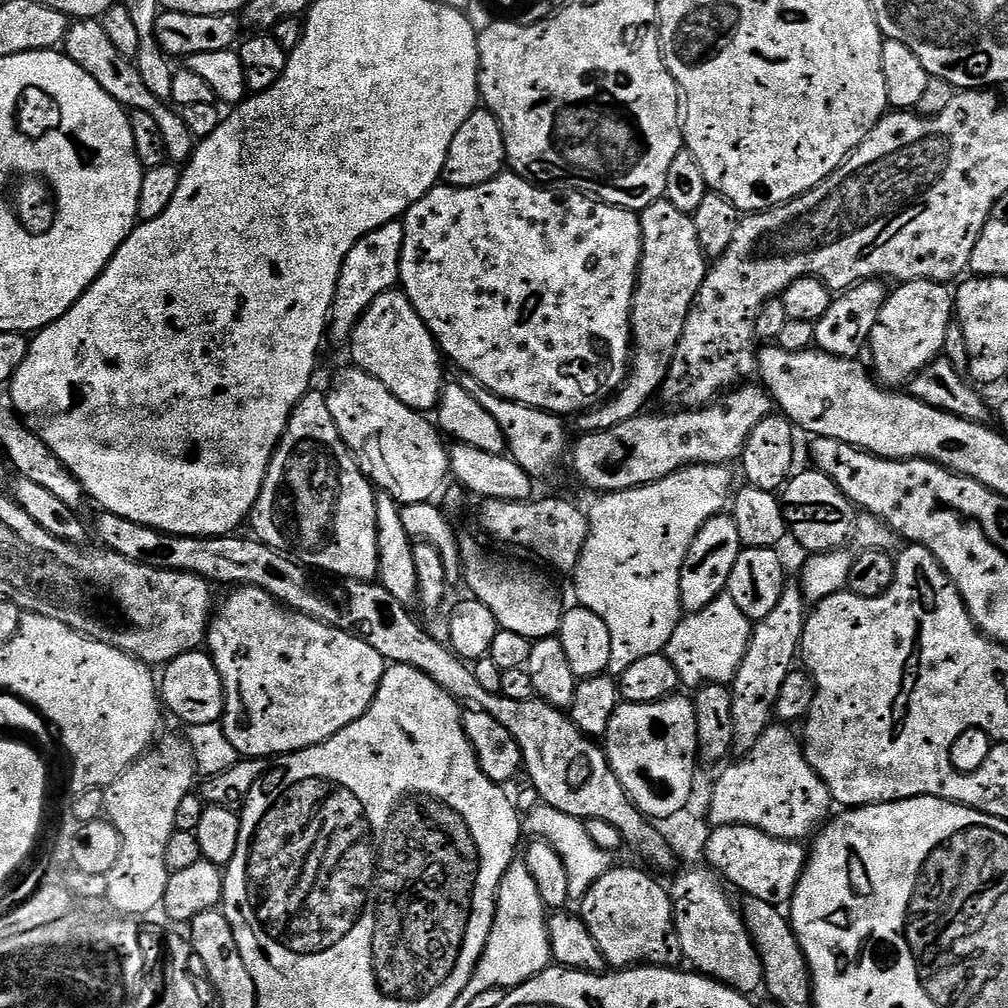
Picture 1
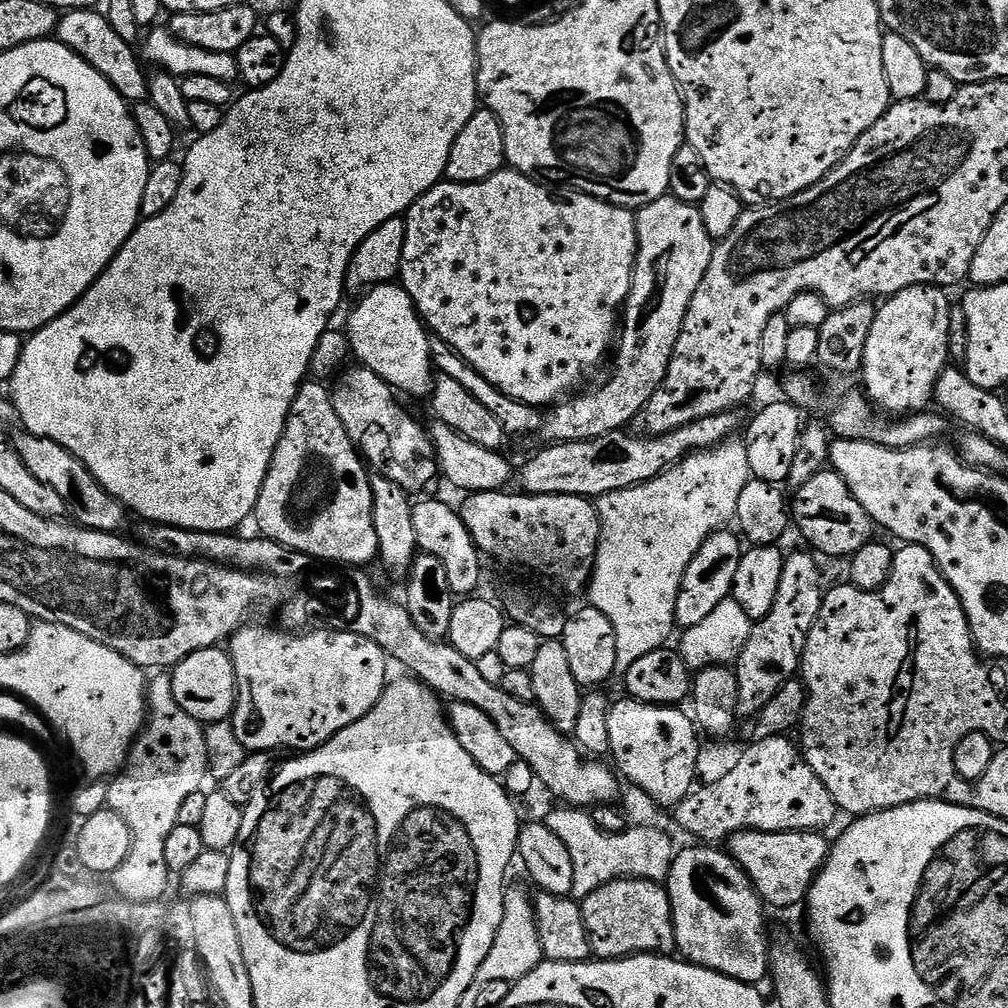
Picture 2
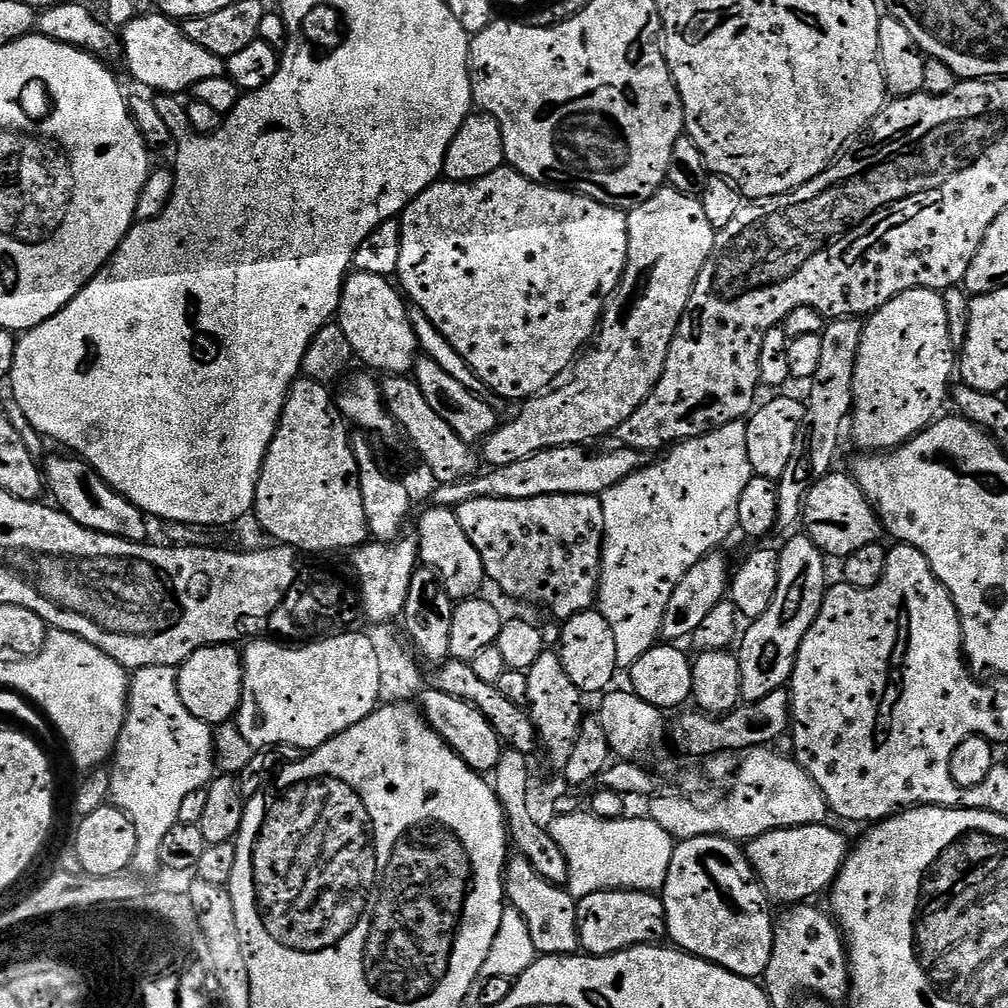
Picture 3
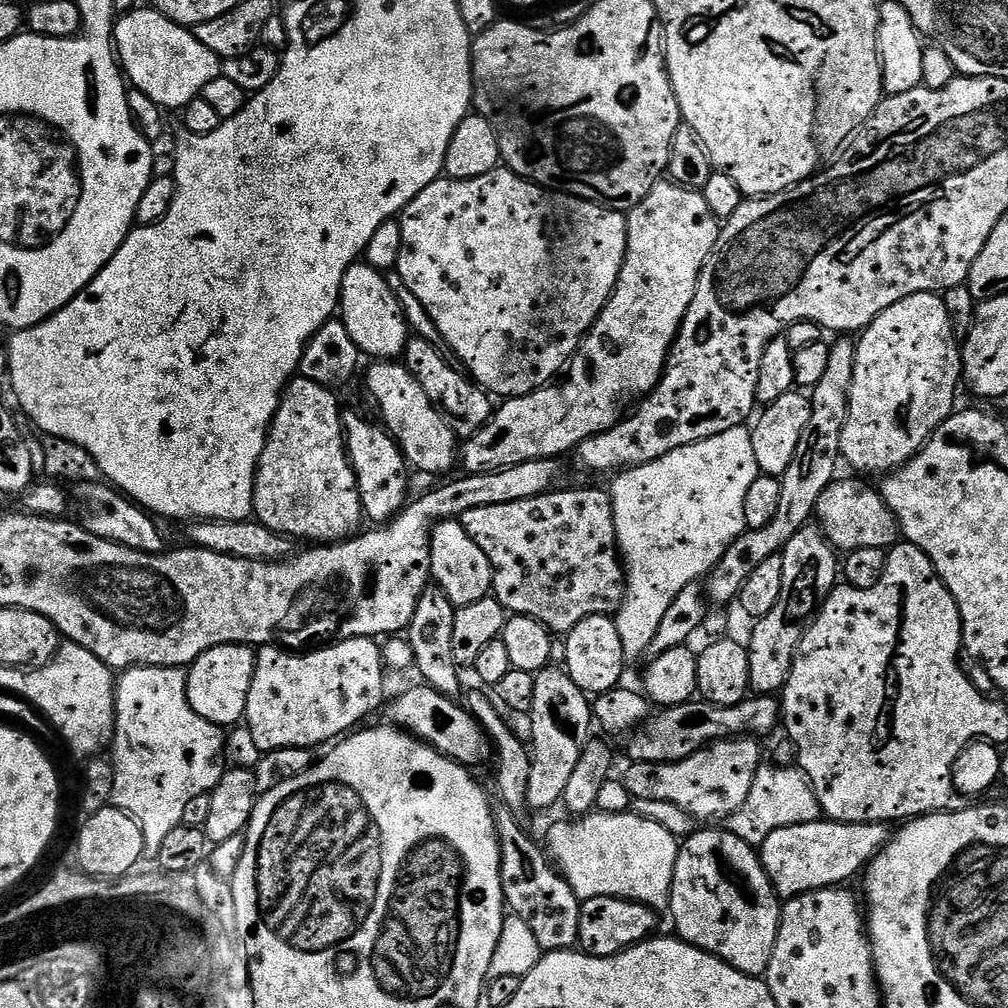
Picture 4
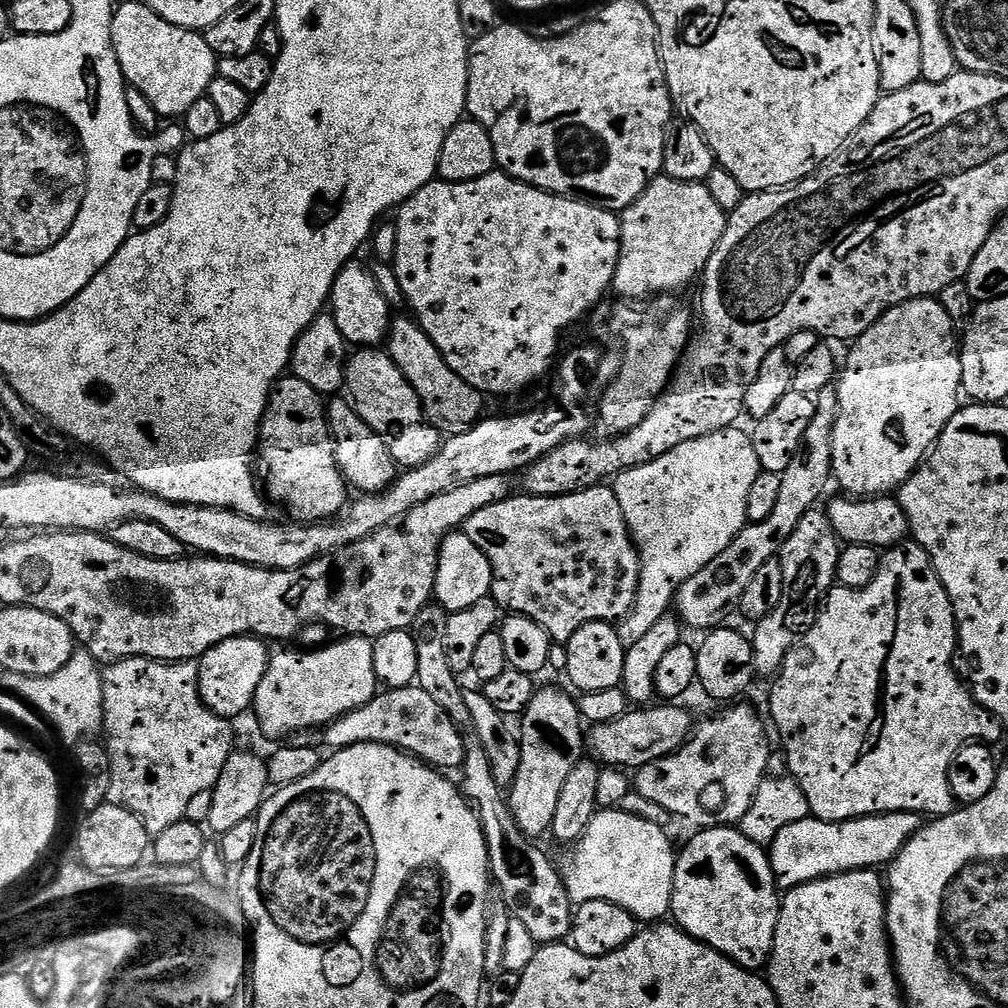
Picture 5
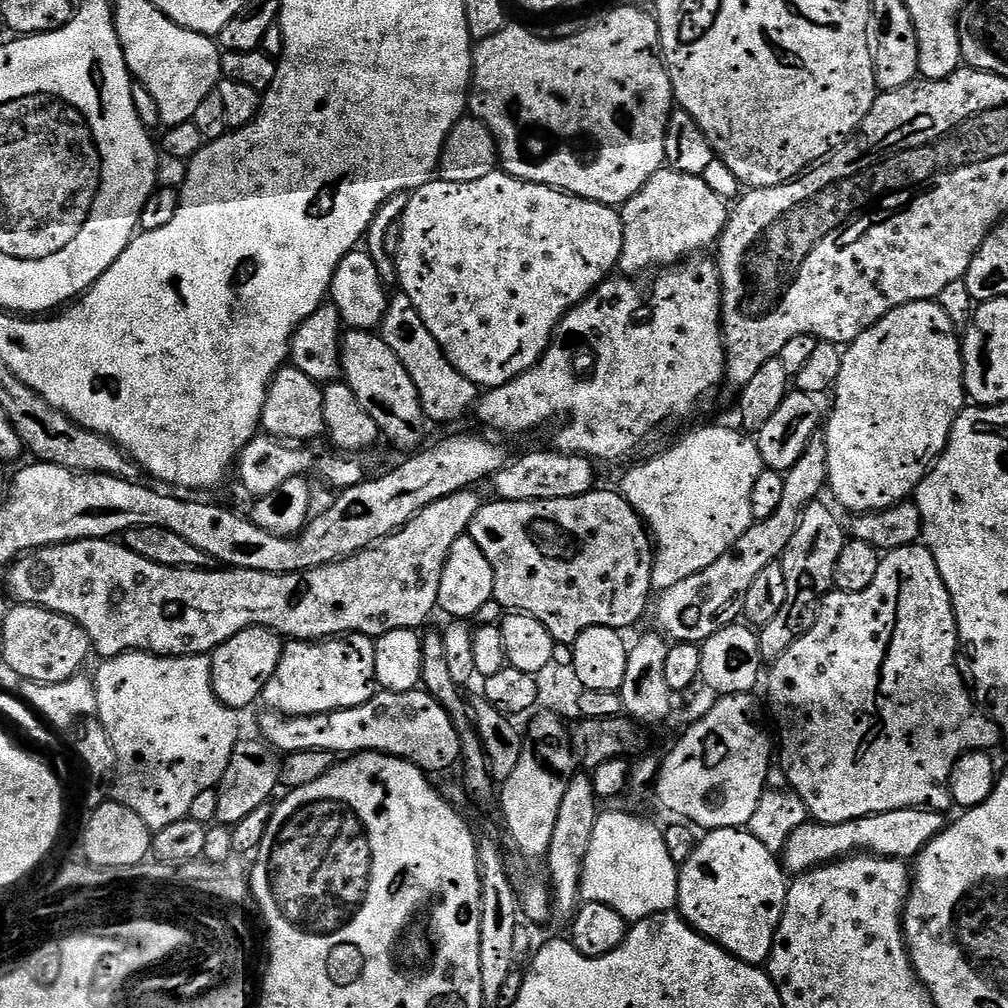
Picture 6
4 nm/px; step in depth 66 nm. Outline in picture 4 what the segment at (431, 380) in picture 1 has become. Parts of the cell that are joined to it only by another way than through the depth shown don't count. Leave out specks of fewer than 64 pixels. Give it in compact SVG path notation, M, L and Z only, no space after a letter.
M367 262L351 264L342 278L338 319L350 334L360 354L372 356L376 362L392 362L403 357L404 348L410 339L410 329L404 319L404 311L390 290L385 273L372 268Z

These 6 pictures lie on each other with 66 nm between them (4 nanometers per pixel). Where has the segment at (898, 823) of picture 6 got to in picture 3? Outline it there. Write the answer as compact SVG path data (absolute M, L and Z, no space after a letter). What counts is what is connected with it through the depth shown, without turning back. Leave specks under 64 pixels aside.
M825 822L810 826L798 826L797 828L779 828L747 841L746 851L750 866L756 871L760 885L773 905L795 906L811 901L816 898L812 896L818 895L819 892L827 893L831 889L836 876L842 870L842 866L848 861L850 843L848 844L847 838L842 833L835 832L830 825L831 823Z

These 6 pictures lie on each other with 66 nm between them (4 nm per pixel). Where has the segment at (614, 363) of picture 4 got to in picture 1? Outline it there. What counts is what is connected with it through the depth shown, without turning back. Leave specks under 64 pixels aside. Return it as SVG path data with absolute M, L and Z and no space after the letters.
M661 198L639 213L640 225L644 234L644 253L640 259L640 275L636 277L636 293L632 299L632 358L627 380L617 388L599 406L593 406L579 417L580 432L601 432L610 430L610 426L618 426L618 422L626 422L630 418L641 415L644 408L659 393L664 385L666 374L672 365L672 355L676 353L678 342L682 338L682 330L686 326L686 318L692 309L694 298L704 281L704 275L710 264L706 259L704 247L698 242L698 230L694 230L694 222L689 213L678 210L667 200Z

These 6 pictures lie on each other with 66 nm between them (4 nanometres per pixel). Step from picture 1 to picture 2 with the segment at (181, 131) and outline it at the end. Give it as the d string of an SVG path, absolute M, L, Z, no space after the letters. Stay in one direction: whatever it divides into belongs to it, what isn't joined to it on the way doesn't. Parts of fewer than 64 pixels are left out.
M95 7L65 11L56 21L54 39L82 57L90 66L94 66L94 70L98 70L98 74L102 74L102 78L106 78L106 82L110 82L110 86L118 90L123 100L140 102L147 97L148 76L144 72L145 65L138 59L137 49L118 38L118 33L114 31L114 26L110 26L103 11Z

